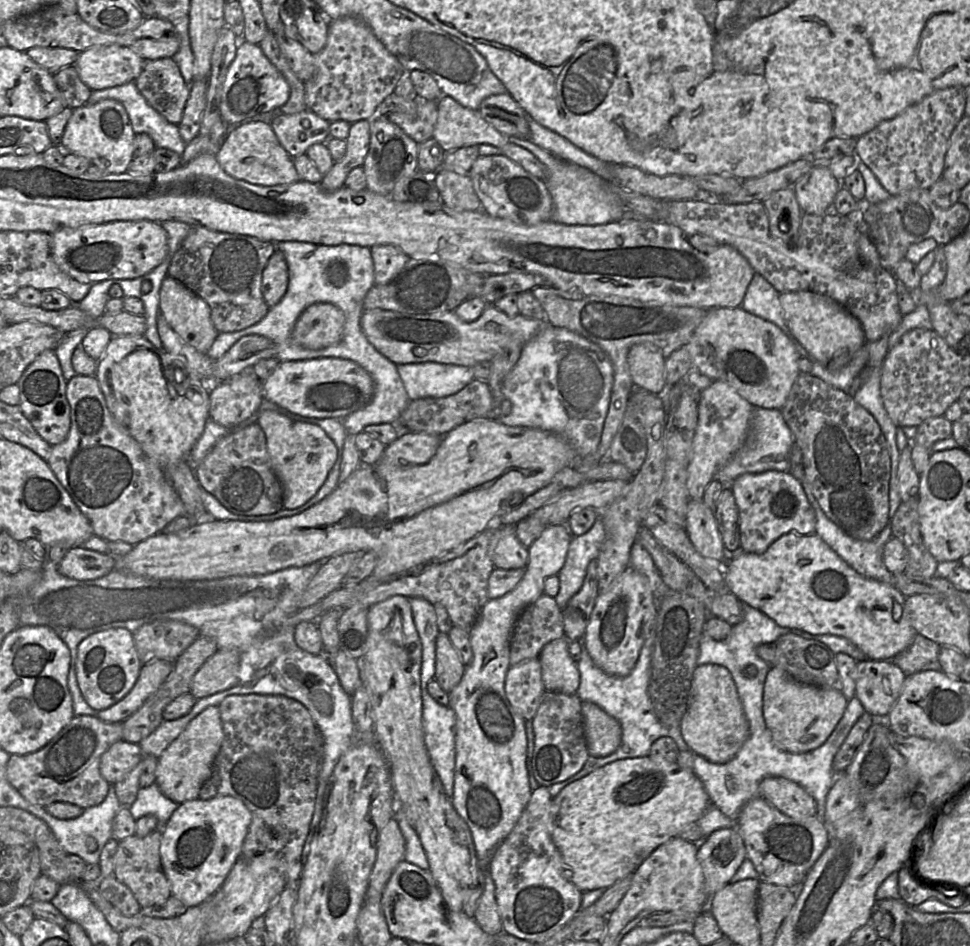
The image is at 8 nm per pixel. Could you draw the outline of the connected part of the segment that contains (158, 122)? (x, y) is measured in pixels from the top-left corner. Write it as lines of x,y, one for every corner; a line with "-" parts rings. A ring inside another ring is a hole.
135,82
92,91
86,104
93,105
105,99
116,100
125,107
135,134
146,133
157,148
170,149
183,155
187,144
180,136
178,125
167,121
148,104

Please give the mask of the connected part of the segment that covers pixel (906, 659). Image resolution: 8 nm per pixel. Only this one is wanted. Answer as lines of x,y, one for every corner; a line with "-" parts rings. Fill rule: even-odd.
917,634
913,643
897,654
892,662
902,670
905,676
926,670
941,671
939,662
941,647
933,640

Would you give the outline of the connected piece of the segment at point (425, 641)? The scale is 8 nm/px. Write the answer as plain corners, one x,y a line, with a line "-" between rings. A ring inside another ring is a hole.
409,598
416,630
422,645
421,686
433,679
432,671
435,668
436,638
438,624
436,609
433,604
423,598

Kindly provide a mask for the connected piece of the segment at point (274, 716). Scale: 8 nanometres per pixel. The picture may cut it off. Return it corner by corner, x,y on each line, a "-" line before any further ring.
230,695
218,706
224,739
214,760
212,774
199,791
199,798
233,796
249,809
252,820
244,840
241,857
271,856
287,877
288,884
298,884
302,870
301,853
317,797
317,778
321,761
322,738
310,712
300,702
283,695

